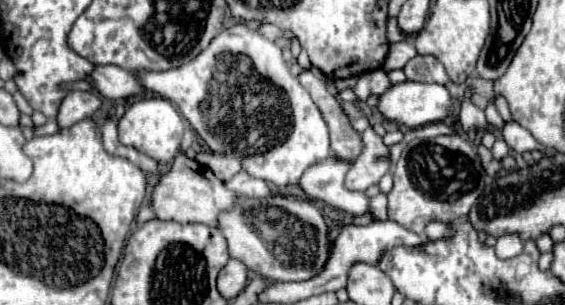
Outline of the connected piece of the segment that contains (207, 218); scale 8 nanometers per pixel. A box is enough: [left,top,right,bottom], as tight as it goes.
[135,152,235,226]

